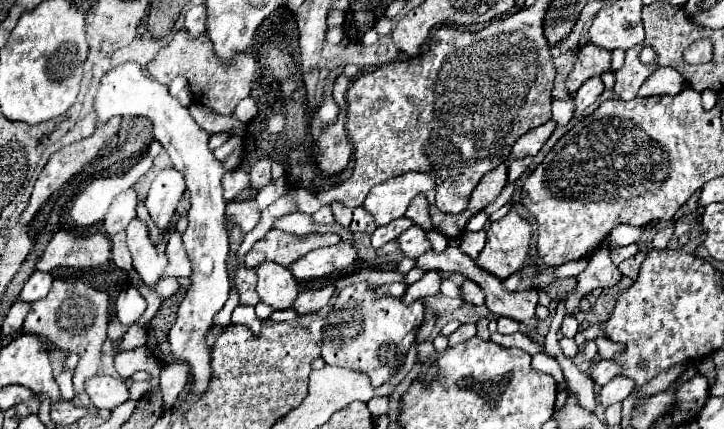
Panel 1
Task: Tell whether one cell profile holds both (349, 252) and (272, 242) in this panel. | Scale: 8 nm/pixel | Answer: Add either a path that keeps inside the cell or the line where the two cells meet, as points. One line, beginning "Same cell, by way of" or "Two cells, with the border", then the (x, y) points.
Two cells, with the border (289, 268), (297, 259), (304, 257), (309, 251), (333, 246), (342, 241)

